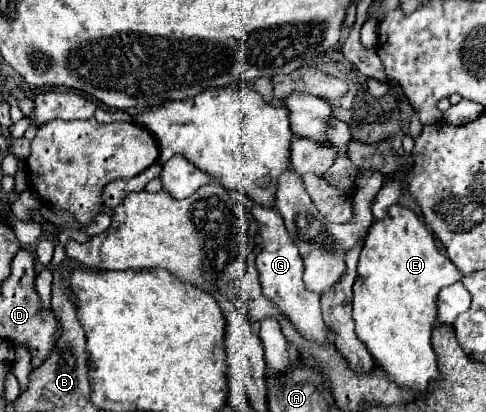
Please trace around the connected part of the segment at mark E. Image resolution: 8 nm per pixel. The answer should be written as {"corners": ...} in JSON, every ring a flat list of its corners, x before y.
{"corners":[[401,204,391,206,387,218,375,220,365,236,365,246,357,264,357,278,353,284,353,320,357,324,357,336,365,342,373,360,389,374,399,386,409,386,413,392,425,392,439,378,437,358,431,346,431,332,437,320,437,294,441,288,461,280,461,272,453,262,437,250,433,232,419,216]]}

